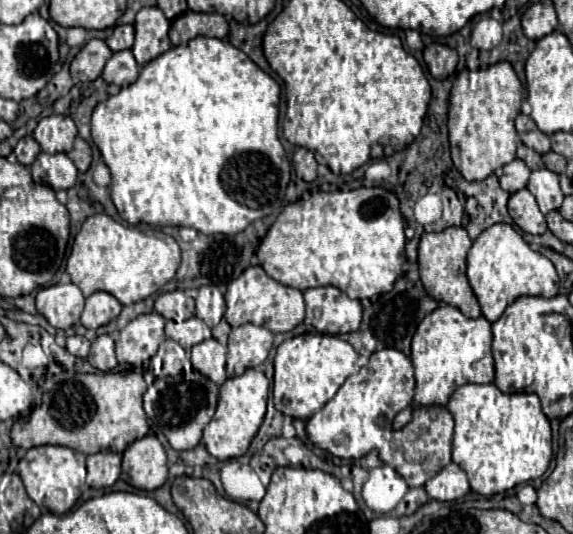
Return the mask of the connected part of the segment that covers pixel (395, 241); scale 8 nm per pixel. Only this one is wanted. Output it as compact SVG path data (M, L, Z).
M361 187L361 189L353 189L353 191L335 191L335 193L315 193L311 199L301 199L297 203L289 203L283 213L277 217L277 221L271 225L271 229L267 231L265 239L261 241L259 245L259 251L257 251L257 257L259 257L259 265L265 269L265 273L269 277L273 277L275 281L287 285L287 287L295 287L299 291L305 291L305 289L311 289L311 287L321 287L321 285L335 285L339 289L343 289L351 299L374 299L381 295L381 293L387 293L393 289L393 283L395 279L401 275L401 265L405 263L405 221L403 221L403 215L399 213L399 199L383 189L383 187Z

